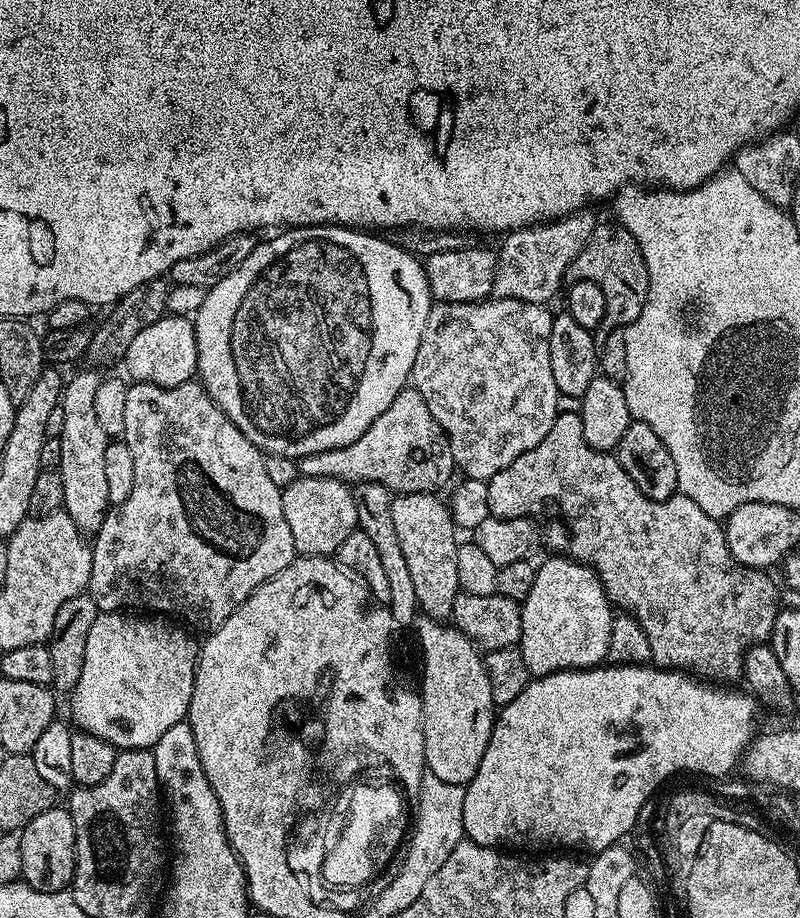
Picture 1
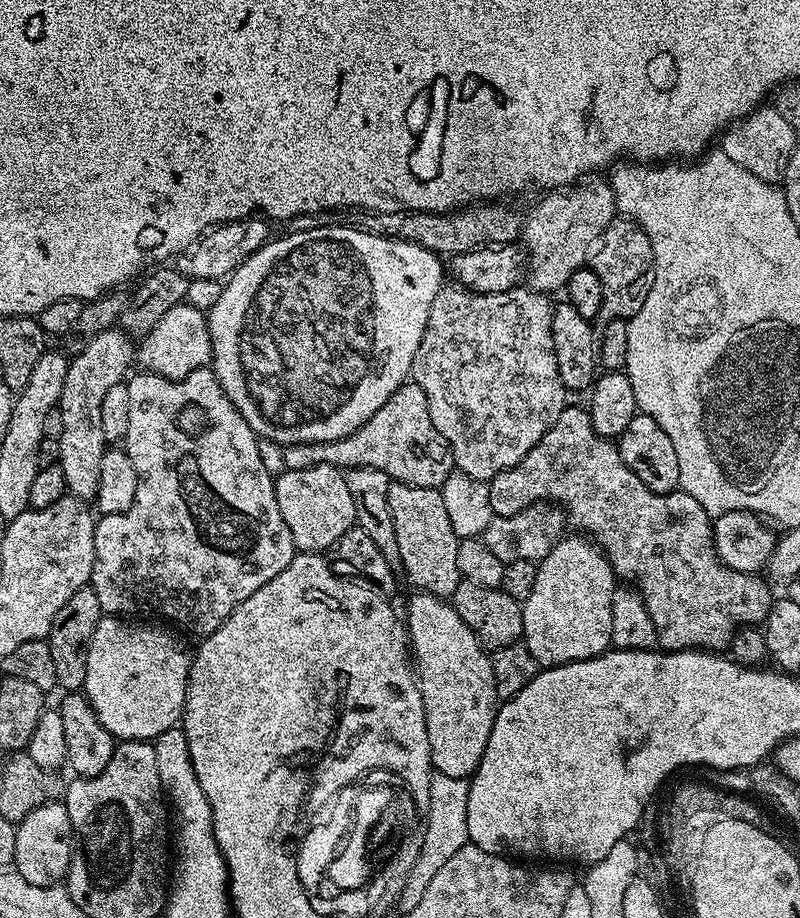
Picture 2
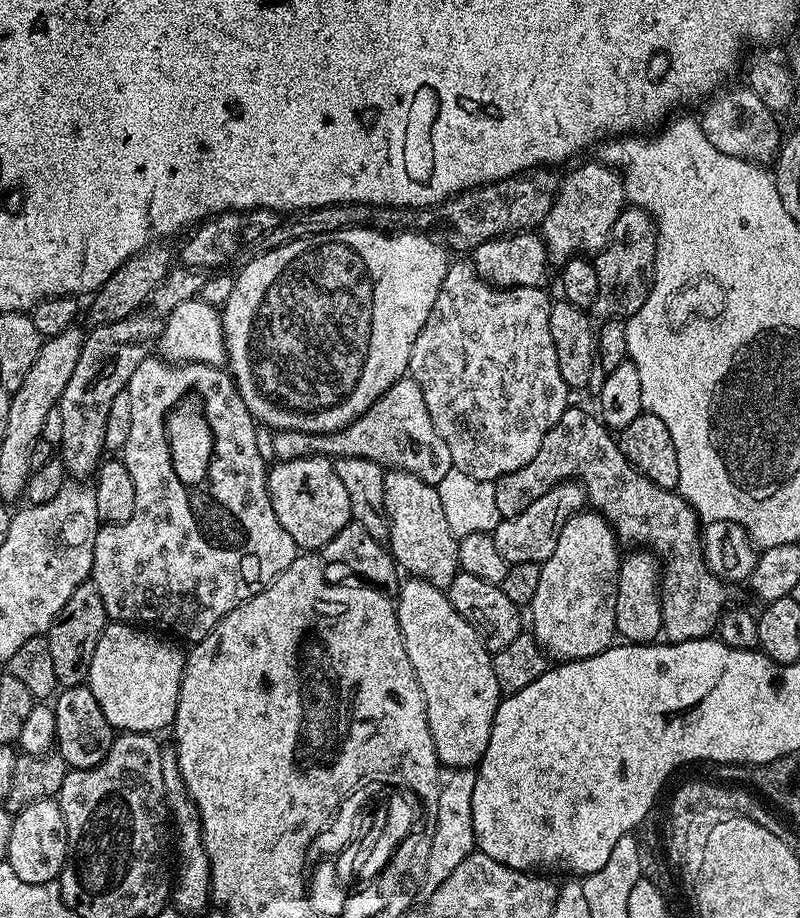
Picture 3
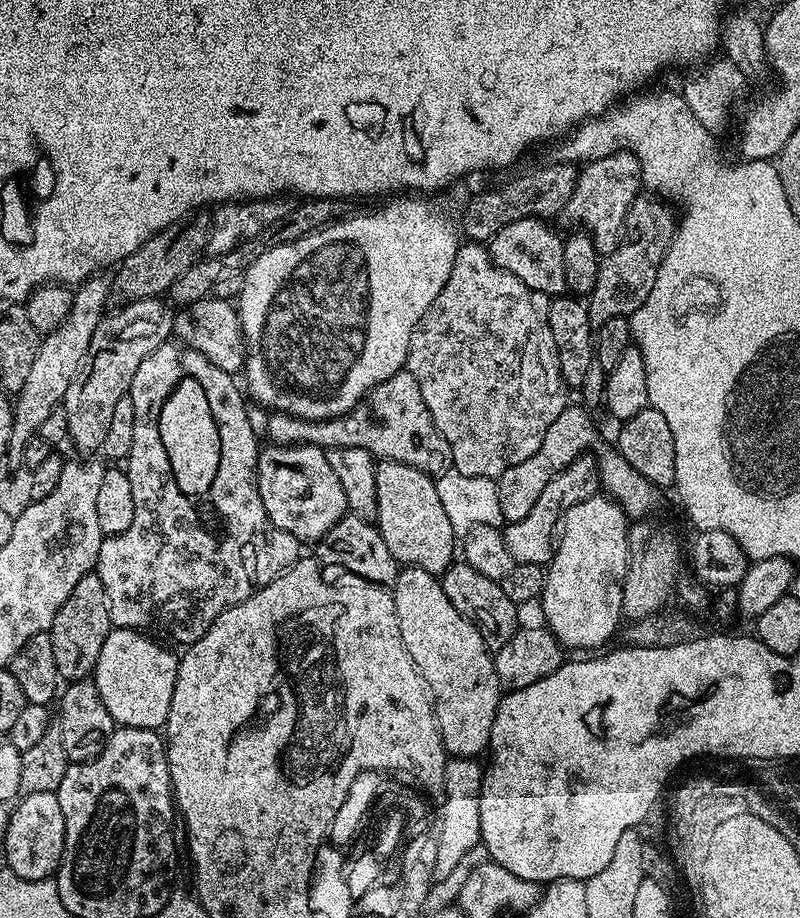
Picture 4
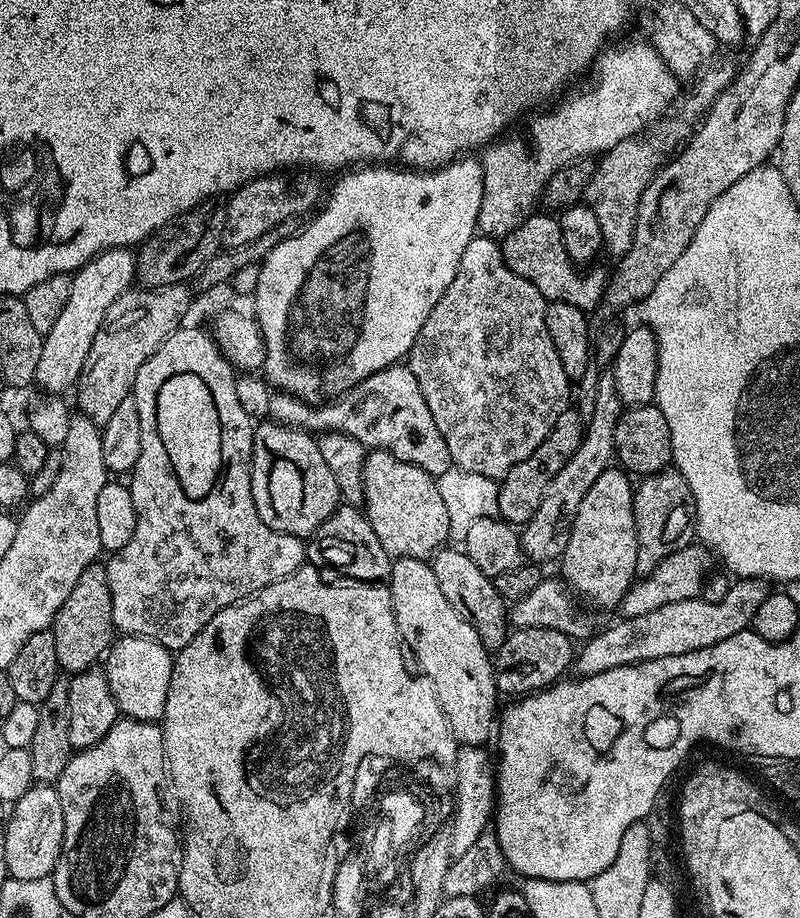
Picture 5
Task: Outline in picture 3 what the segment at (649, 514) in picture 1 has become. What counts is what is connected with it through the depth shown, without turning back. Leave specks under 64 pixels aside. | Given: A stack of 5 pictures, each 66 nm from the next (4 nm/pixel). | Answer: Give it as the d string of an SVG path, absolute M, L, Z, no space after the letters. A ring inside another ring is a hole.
M567 408L567 410L562 414L562 418L558 418L558 422L555 426L548 431L546 438L542 438L542 446L538 450L538 454L534 454L534 458L530 458L530 462L526 462L526 466L522 466L518 470L514 470L505 476L499 476L499 478L495 480L494 483L496 486L496 497L498 498L498 510L500 511L501 517L512 517L514 515L522 514L522 512L526 510L532 502L538 498L542 498L542 494L546 494L546 490L555 488L557 484L562 484L565 480L571 480L573 478L583 484L584 495L587 503L591 505L595 511L599 512L601 516L608 519L608 524L616 531L616 535L621 545L632 544L628 546L639 546L641 549L651 550L656 553L662 565L662 571L660 574L660 606L662 622L664 623L664 627L662 629L663 635L674 644L682 642L683 640L703 640L711 637L713 633L717 631L720 622L720 615L723 614L725 608L729 607L729 585L725 583L725 581L716 577L715 574L706 566L706 558L704 557L704 541L702 539L702 521L700 517L697 516L695 510L687 504L679 491L671 488L663 488L662 486L654 486L654 482L650 482L650 478L646 478L641 472L639 472L626 458L626 454L619 446L617 437L613 435L609 429L605 428L599 419L591 417L590 414L586 414L583 410Z

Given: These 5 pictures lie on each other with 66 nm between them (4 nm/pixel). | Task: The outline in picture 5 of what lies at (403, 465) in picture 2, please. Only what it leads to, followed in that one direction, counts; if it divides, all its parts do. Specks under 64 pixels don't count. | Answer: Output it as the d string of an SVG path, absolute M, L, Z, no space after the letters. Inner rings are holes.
M404 362L370 374L370 378L358 382L343 396L323 404L307 404L286 392L273 391L268 416L277 424L313 434L350 434L350 438L358 438L365 448L386 450L394 454L394 458L402 458L402 462L410 462L437 478L453 467L450 450L446 450L446 438L438 434L434 414L430 414L430 406L426 406L426 398L422 398L422 390L418 390L418 378L414 378Z

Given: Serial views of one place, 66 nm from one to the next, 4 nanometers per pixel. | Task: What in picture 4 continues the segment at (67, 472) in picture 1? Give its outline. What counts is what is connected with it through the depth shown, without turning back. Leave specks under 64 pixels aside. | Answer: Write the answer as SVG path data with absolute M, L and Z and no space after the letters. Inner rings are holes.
M160 298L134 300L117 307L113 316L112 313L105 315L98 322L98 330L94 330L94 338L90 338L90 350L86 350L86 358L78 374L74 374L74 382L70 382L62 405L68 440L80 451L77 453L96 454L103 449L114 410L118 402L131 393L134 374L138 374L142 358L173 335L174 312L164 302Z

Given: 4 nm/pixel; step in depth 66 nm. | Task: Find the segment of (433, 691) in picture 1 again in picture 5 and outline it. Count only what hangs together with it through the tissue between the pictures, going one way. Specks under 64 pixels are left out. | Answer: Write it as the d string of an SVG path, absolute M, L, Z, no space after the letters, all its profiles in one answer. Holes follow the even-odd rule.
M395 557L386 587L392 596L401 641L411 655L412 652L416 655L424 671L421 673L432 681L457 745L487 745L488 735L491 732L493 735L498 720L498 693L494 660L490 650L482 646L478 630L474 630L474 626L470 626L470 622L466 622L466 618L462 618L462 614L458 614L450 602L446 602L428 560Z

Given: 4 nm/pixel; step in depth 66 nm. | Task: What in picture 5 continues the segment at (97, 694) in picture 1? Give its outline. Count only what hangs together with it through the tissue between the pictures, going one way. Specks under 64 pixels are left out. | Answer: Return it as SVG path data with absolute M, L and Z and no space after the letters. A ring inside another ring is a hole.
M121 635L108 648L102 667L108 679L110 694L127 719L156 722L163 717L173 659L173 653L166 646L145 636Z

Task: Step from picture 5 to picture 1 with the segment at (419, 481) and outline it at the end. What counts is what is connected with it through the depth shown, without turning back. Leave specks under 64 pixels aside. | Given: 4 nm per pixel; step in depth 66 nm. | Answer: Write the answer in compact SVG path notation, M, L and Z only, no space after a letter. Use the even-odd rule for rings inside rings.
M402 492L393 495L390 515L394 518L394 531L406 557L410 579L414 581L414 594L418 594L418 608L429 619L447 621L454 610L454 598L461 592L458 582L458 529L452 520L453 509L439 500L436 492Z

